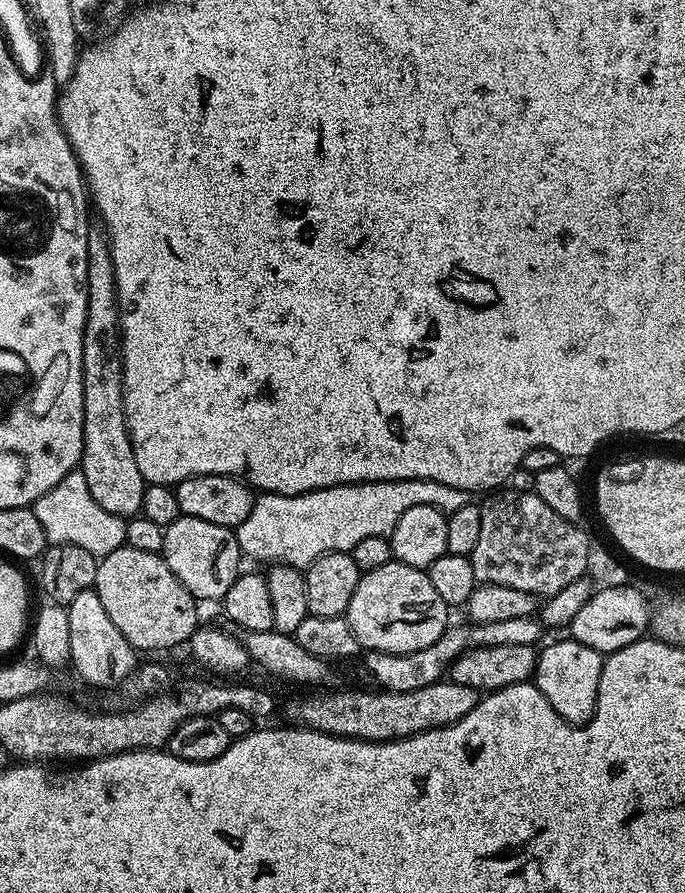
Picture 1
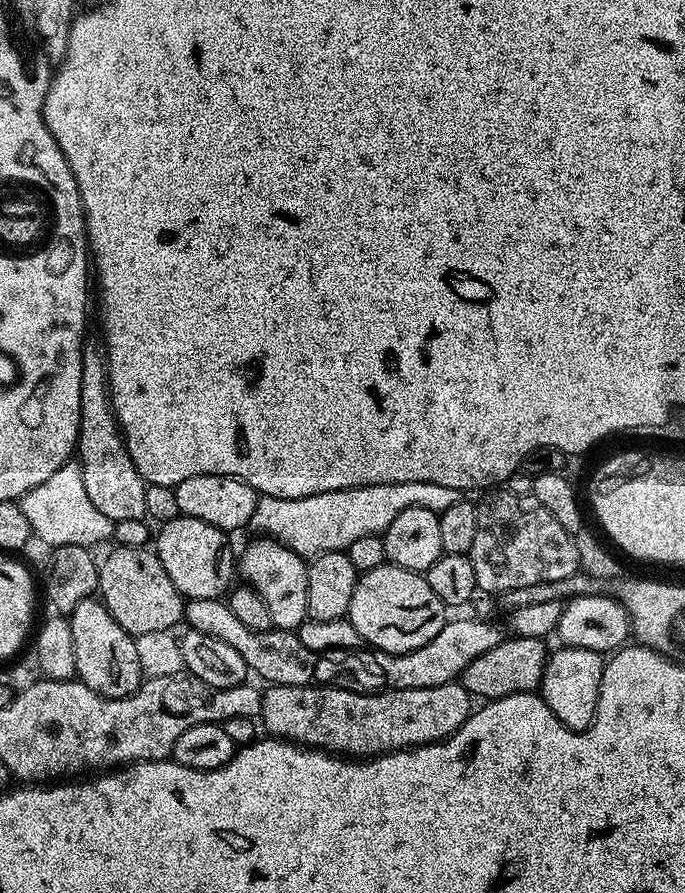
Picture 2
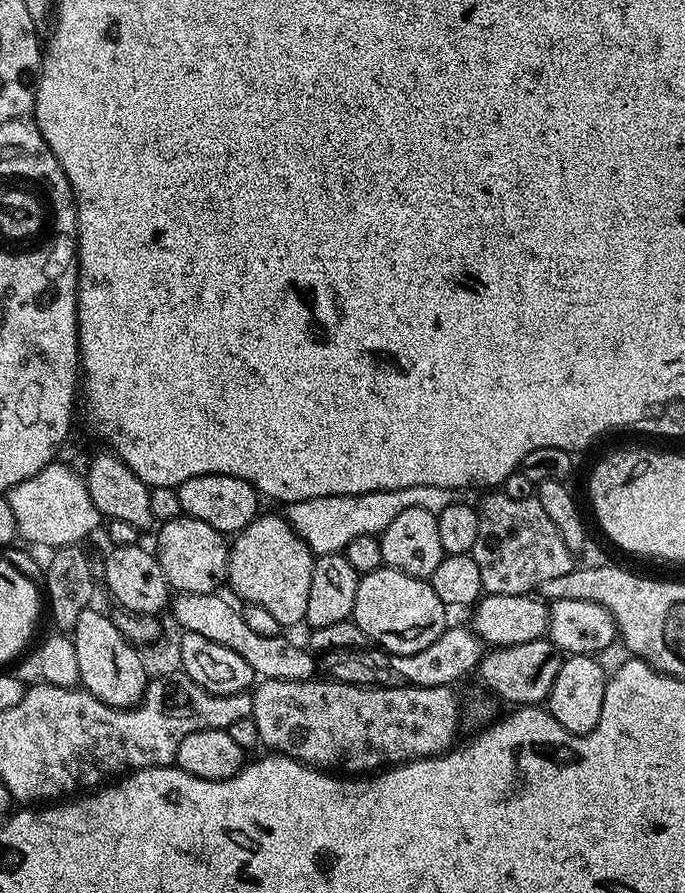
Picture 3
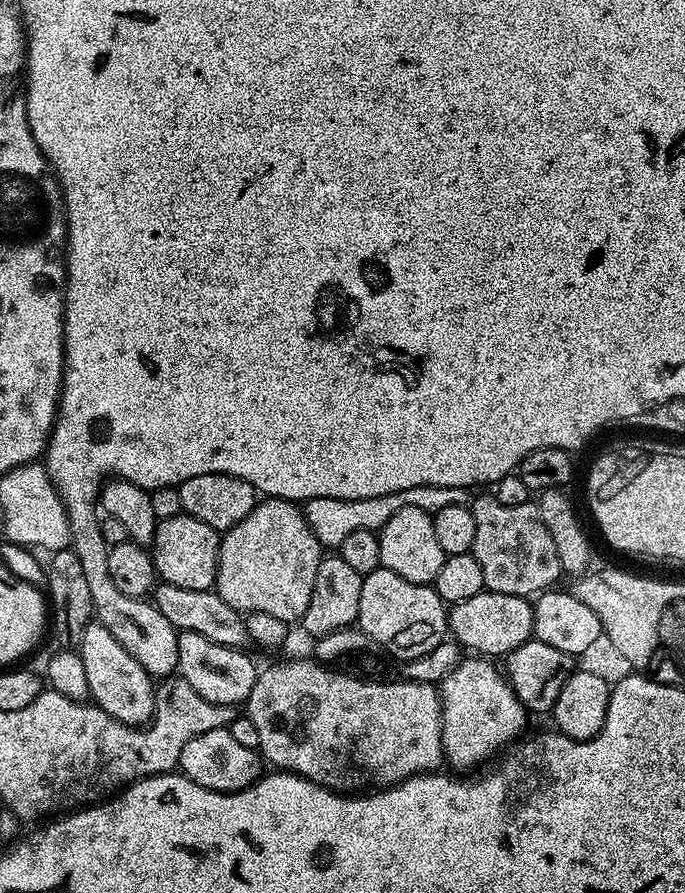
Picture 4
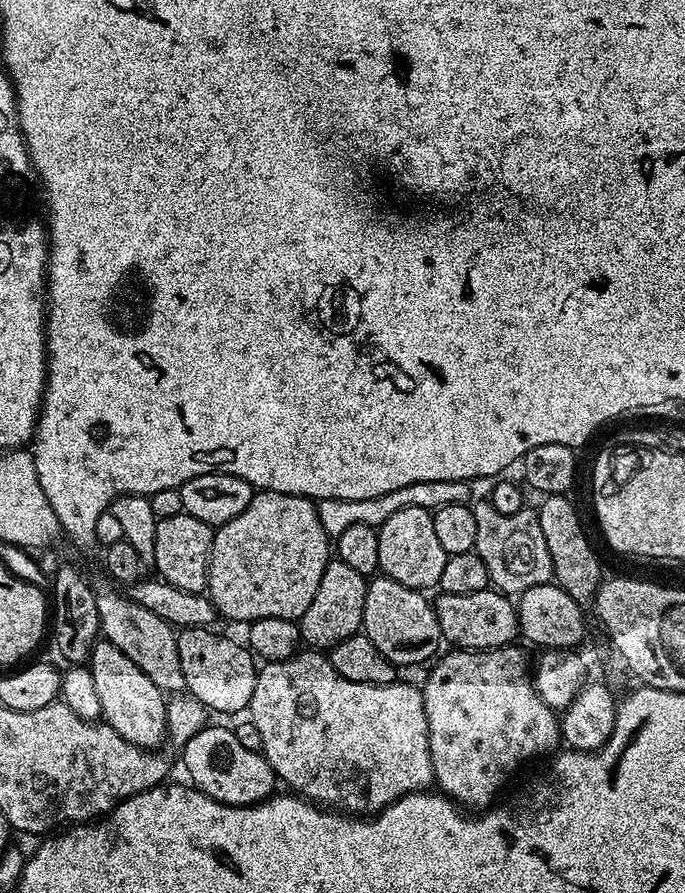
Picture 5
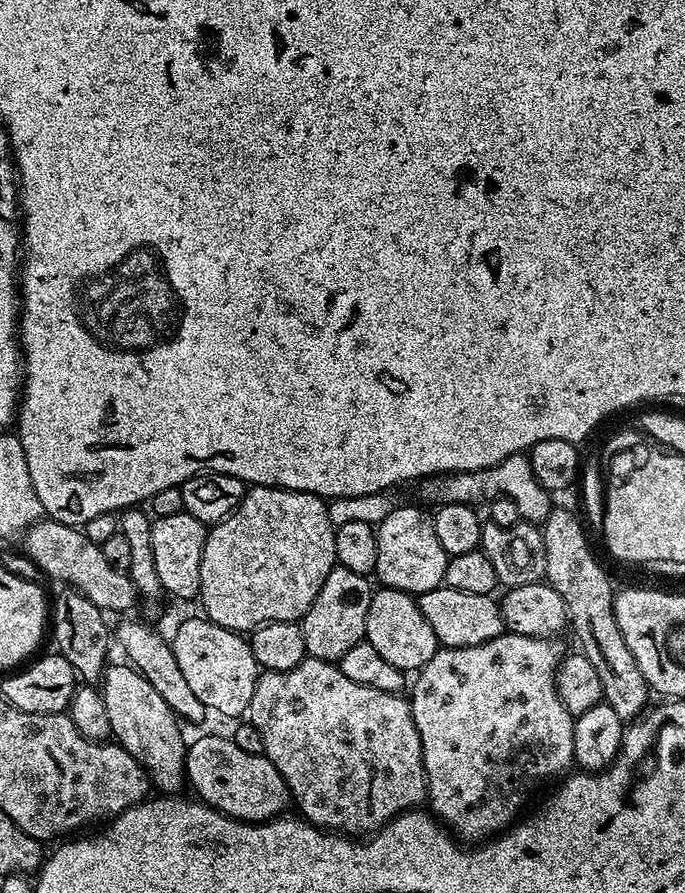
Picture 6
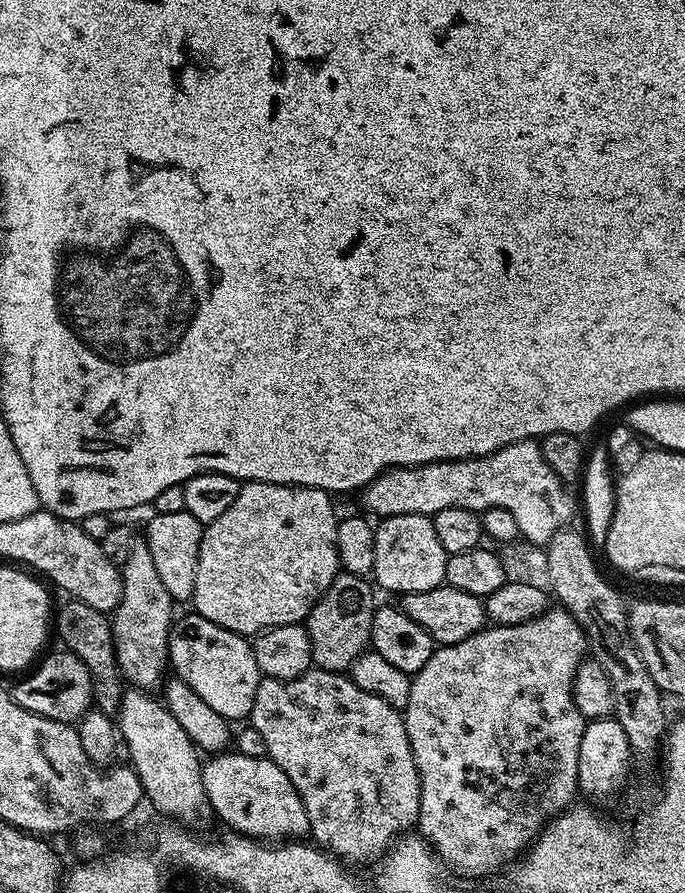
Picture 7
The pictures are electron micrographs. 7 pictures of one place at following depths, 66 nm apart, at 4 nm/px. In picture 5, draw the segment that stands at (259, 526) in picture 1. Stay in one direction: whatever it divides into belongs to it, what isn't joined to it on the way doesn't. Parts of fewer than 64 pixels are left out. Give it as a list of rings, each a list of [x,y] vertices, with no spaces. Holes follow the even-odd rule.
[[[439,480],[438,482],[422,482],[421,484],[411,484],[402,490],[390,490],[390,494],[382,494],[378,498],[366,498],[365,500],[339,500],[330,498],[321,500],[316,504],[318,518],[322,522],[322,530],[330,538],[335,538],[342,534],[342,530],[348,529],[355,524],[370,524],[379,526],[390,518],[390,514],[398,514],[406,506],[418,506],[435,510],[444,504],[468,504],[473,499],[473,485],[467,480]]]

